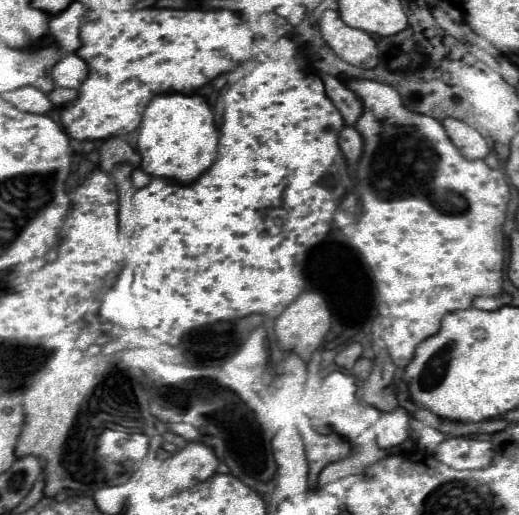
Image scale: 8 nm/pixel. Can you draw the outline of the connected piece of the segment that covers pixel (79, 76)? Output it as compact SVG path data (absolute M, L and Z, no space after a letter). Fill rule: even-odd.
M75 53L65 55L55 67L53 67L53 83L55 87L69 87L69 89L79 89L79 85L87 79L87 65L81 57Z

